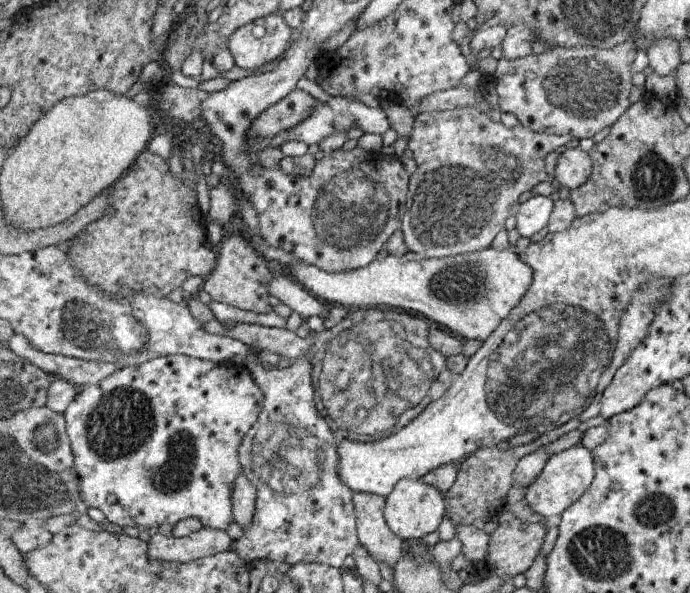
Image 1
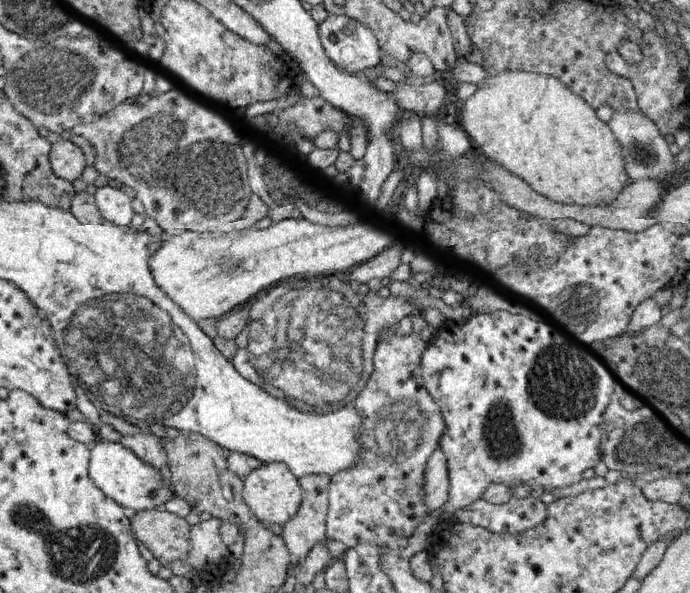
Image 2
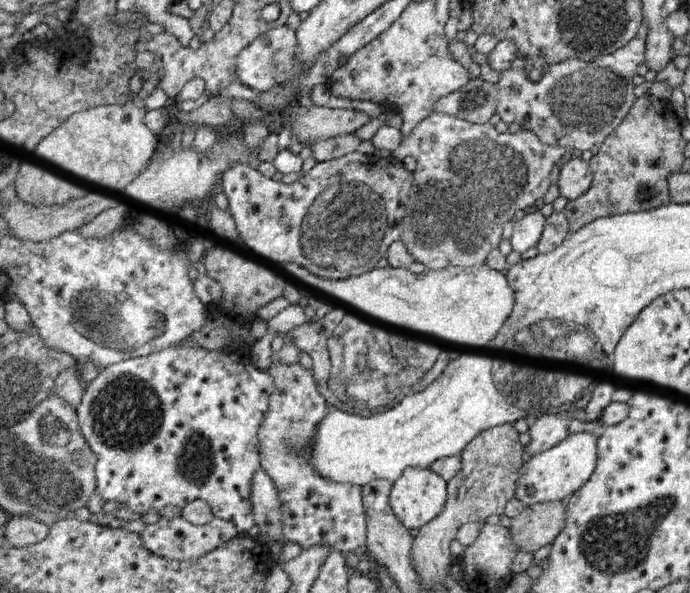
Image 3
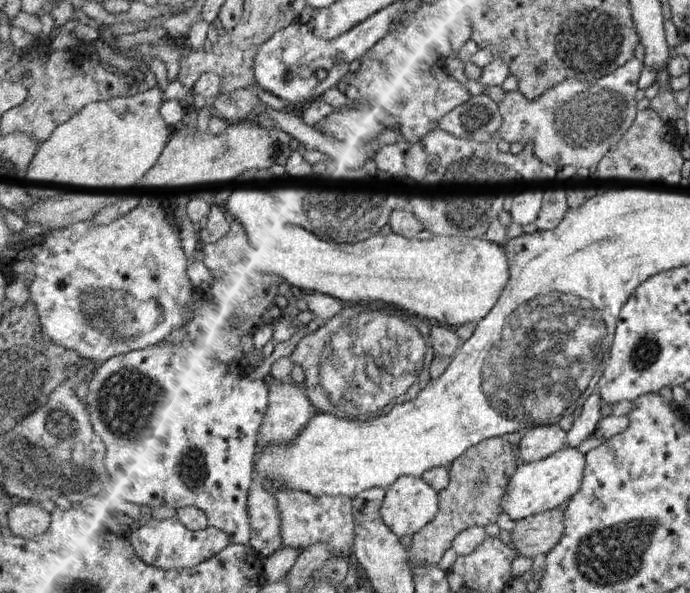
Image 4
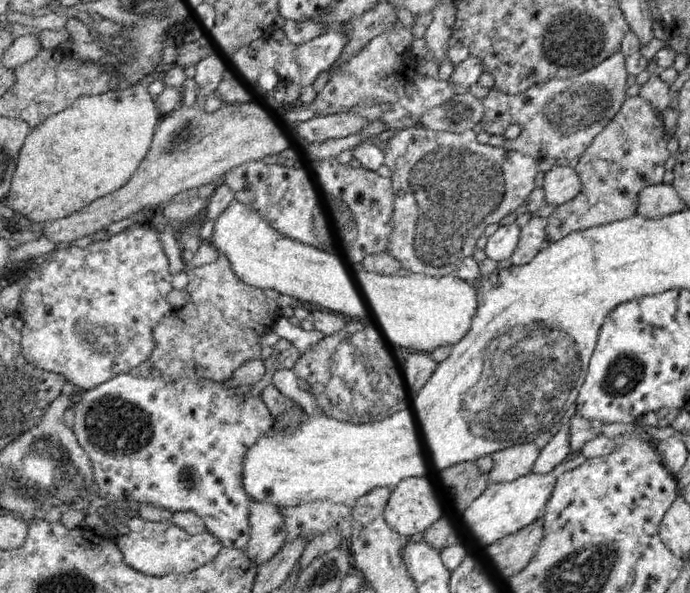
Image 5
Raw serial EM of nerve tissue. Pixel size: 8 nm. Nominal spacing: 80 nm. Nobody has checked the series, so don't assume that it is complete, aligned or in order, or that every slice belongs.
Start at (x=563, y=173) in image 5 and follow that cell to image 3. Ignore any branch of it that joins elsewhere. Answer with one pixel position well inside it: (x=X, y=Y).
(x=574, y=178)

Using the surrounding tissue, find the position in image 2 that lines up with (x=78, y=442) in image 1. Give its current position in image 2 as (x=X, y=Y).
(x=606, y=400)

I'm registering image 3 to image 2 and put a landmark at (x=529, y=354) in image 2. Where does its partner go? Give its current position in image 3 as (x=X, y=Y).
(x=159, y=383)

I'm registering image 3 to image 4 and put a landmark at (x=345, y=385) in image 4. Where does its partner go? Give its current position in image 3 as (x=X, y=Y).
(x=356, y=375)

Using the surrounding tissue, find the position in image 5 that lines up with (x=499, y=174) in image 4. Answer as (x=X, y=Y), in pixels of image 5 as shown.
(x=475, y=164)

